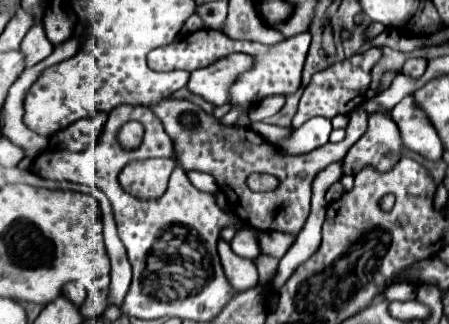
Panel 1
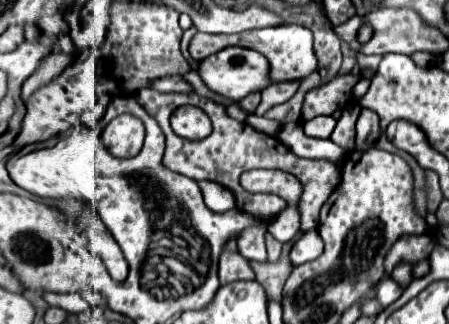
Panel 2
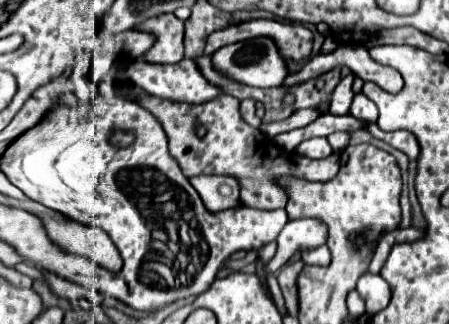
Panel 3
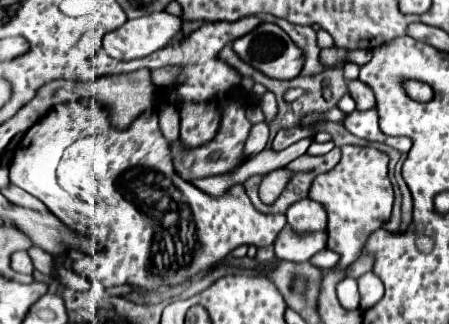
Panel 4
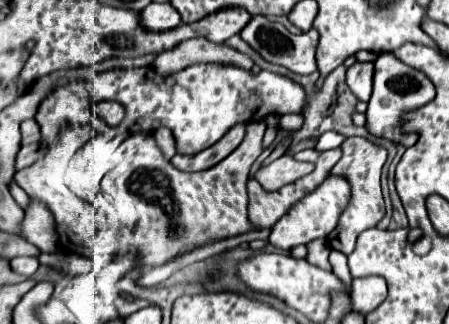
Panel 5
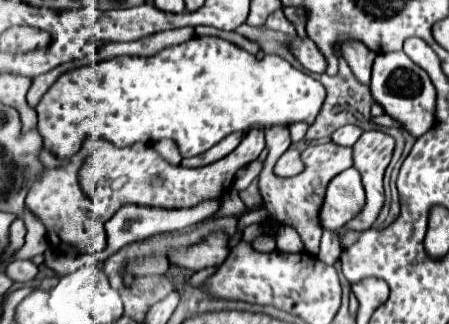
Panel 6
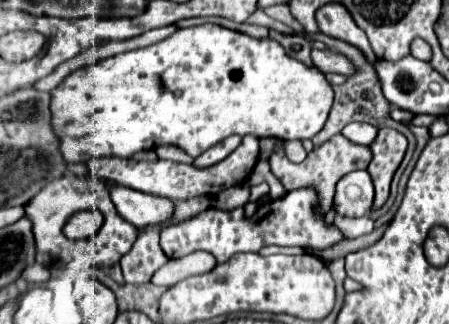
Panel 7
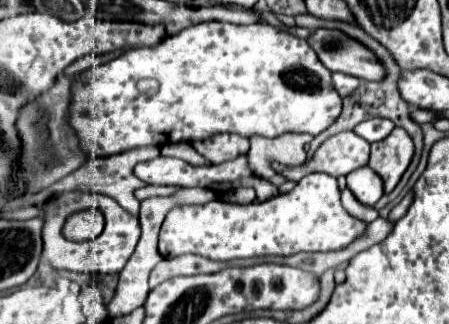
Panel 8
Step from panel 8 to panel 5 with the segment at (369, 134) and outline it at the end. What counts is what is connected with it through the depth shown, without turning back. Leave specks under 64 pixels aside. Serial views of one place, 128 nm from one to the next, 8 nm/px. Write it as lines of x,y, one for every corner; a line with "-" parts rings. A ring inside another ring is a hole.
326,132
324,136
320,136
320,140
318,140
316,148
318,148
318,150
330,150
330,148
340,148
340,144
342,144
344,140
346,140
346,138
344,138
342,134
338,134
338,132

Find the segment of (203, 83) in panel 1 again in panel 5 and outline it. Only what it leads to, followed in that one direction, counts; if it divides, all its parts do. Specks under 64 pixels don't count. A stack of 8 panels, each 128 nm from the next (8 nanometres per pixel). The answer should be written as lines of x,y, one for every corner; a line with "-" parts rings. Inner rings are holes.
252,16
250,22
242,28
240,36
256,50
262,54
262,58
266,58
268,62
286,66
288,70
296,72
296,74
312,74
316,72
316,56
314,56
314,40
318,40
318,32
312,28
310,32
302,32
302,34
290,34
284,26
266,20
266,16

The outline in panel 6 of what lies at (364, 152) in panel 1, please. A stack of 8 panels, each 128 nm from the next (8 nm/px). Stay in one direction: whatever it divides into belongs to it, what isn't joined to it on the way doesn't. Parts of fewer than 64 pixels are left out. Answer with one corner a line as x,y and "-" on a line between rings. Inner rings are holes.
342,40
340,52
342,52
344,60
350,64
354,76
362,84
370,84
370,70
372,70
372,62
374,62
376,54
370,48
366,48
360,40

